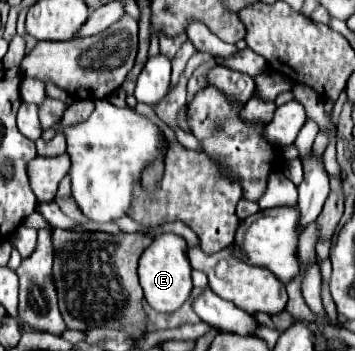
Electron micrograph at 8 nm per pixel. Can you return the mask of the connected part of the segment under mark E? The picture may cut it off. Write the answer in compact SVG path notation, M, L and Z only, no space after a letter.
M157 234L139 258L139 280L145 300L157 312L175 312L191 294L191 264L187 258L187 244L177 234Z

